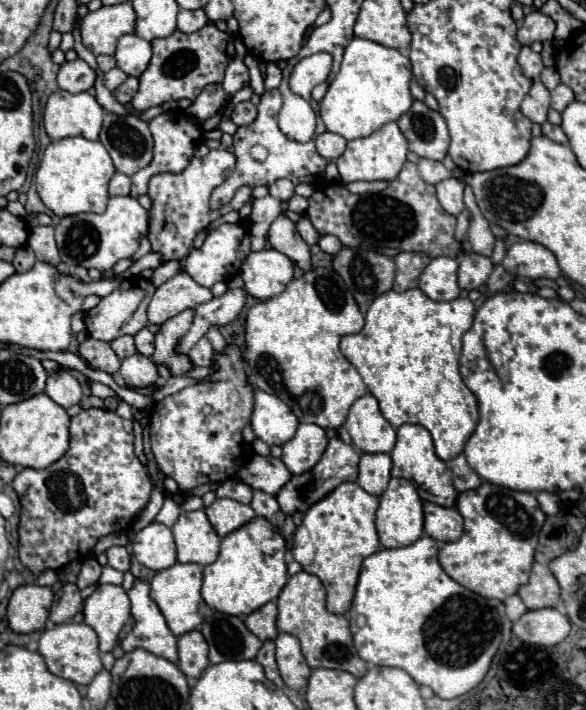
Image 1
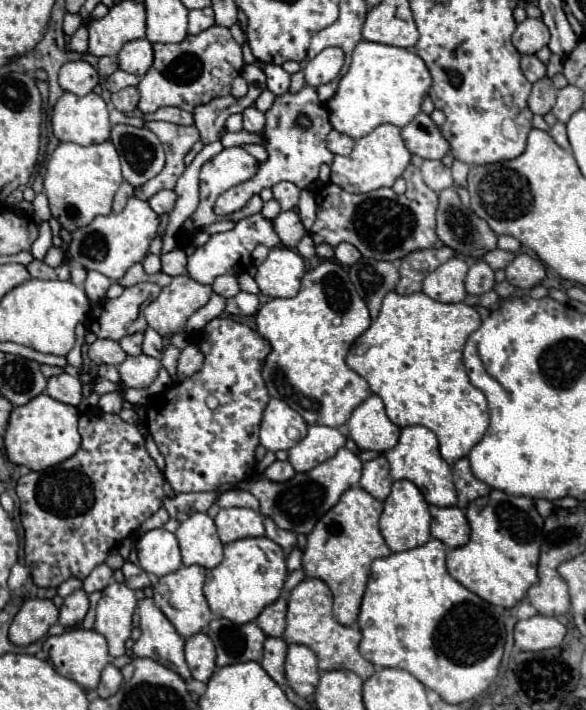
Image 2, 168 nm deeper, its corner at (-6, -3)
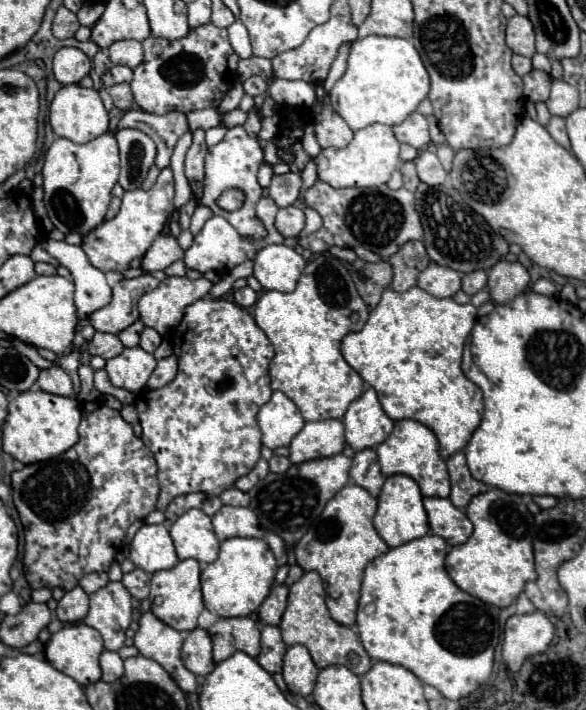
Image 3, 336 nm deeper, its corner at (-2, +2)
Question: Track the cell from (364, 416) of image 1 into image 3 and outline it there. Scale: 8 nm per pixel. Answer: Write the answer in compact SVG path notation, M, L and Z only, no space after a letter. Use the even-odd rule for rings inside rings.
M368 388L348 406L342 422L346 426L346 442L356 452L378 446L394 430L394 422L384 414L374 388Z

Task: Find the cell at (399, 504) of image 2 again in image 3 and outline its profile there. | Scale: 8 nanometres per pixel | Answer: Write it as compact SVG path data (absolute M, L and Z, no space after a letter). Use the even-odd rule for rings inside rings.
M394 474L394 476L386 478L382 492L378 496L378 510L374 516L374 528L390 548L406 544L406 542L416 540L416 538L422 538L430 532L428 520L426 520L426 510L422 506L420 488L414 480L410 480L410 476Z

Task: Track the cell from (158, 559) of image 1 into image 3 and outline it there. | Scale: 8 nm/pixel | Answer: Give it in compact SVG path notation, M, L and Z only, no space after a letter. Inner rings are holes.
M144 524L130 544L130 560L148 574L172 568L178 556L170 532L162 524Z

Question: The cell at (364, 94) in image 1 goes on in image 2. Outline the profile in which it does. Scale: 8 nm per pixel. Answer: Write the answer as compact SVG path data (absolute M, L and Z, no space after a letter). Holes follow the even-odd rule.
M360 41L352 53L348 73L340 79L336 95L326 103L330 123L352 139L360 139L384 123L404 127L420 113L430 85L430 71L416 53L402 47Z

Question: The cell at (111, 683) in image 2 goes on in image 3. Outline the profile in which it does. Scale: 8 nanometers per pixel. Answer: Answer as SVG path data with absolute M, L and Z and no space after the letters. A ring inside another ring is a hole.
M104 650L100 656L100 668L102 668L102 680L104 682L114 682L124 674L122 658L116 652Z

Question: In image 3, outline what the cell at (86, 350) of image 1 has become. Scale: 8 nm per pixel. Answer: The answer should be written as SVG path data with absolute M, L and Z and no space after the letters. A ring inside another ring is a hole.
M96 332L94 338L88 342L88 352L92 356L102 356L102 358L114 358L124 350L122 342L118 340L118 336L114 334L104 334L104 332Z

